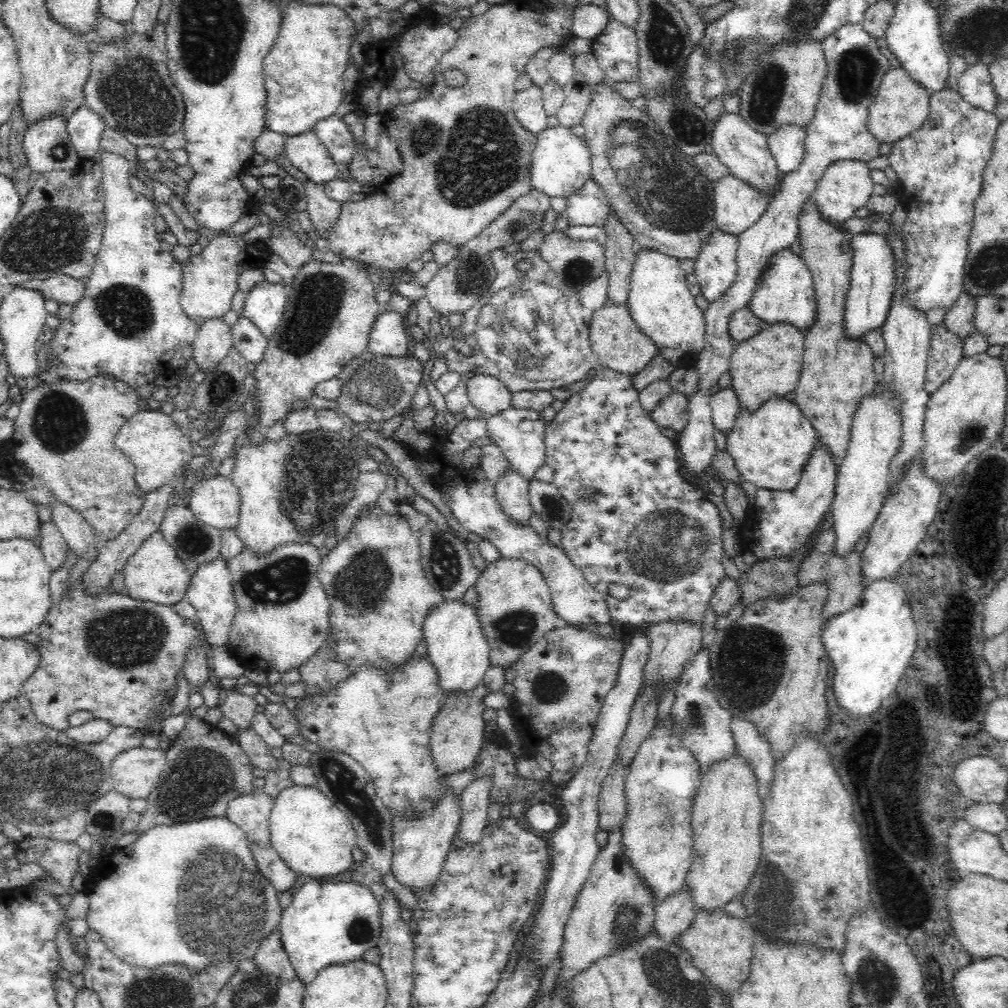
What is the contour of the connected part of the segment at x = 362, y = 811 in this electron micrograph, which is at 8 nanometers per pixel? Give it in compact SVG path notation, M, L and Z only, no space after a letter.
M322 748L319 753L312 754L310 768L318 777L318 789L350 820L357 835L357 846L364 853L364 860L351 867L352 884L359 884L368 889L373 884L383 884L386 875L391 873L393 858L393 822L391 813L376 796L372 779L362 765L347 754Z

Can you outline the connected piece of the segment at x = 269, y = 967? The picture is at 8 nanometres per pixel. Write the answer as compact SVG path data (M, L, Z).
M279 929L272 931L261 940L253 960L257 970L275 975L280 983L288 982L289 979L294 978L295 970L284 953Z

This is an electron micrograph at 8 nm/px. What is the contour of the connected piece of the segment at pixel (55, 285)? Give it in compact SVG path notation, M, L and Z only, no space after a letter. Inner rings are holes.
M57 274L45 279L32 279L21 282L19 285L13 285L25 288L26 290L36 290L41 293L45 299L50 299L61 304L74 304L83 294L85 281L76 280L65 274Z

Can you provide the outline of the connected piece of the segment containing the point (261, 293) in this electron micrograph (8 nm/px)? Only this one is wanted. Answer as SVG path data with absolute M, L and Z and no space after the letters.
M266 280L245 293L243 316L255 324L266 339L272 339L286 310L287 293L282 283Z

